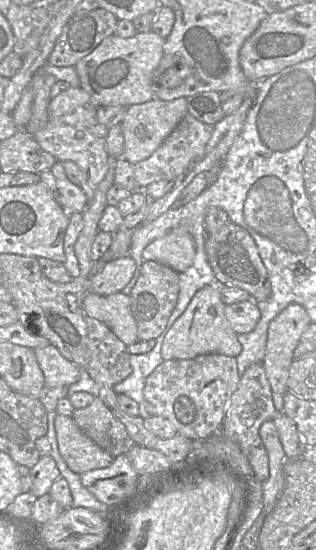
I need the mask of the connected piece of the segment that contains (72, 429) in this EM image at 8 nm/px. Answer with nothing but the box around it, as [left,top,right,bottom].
[54,414,114,475]

